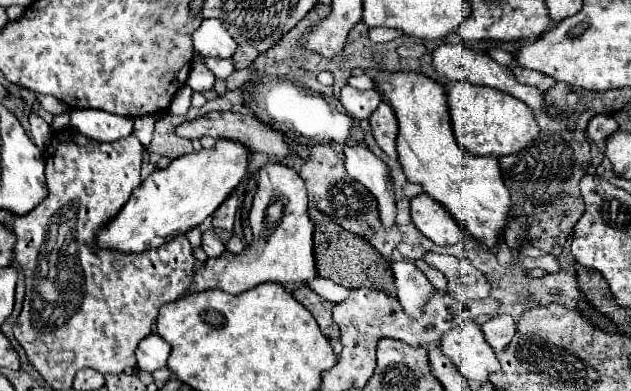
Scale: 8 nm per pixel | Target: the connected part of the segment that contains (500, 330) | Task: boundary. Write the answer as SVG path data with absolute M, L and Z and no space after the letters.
M510 315L492 317L490 321L486 321L486 323L482 325L482 333L484 333L484 339L488 341L488 345L490 345L494 351L500 351L500 349L508 347L508 343L512 341L514 321L512 321Z

